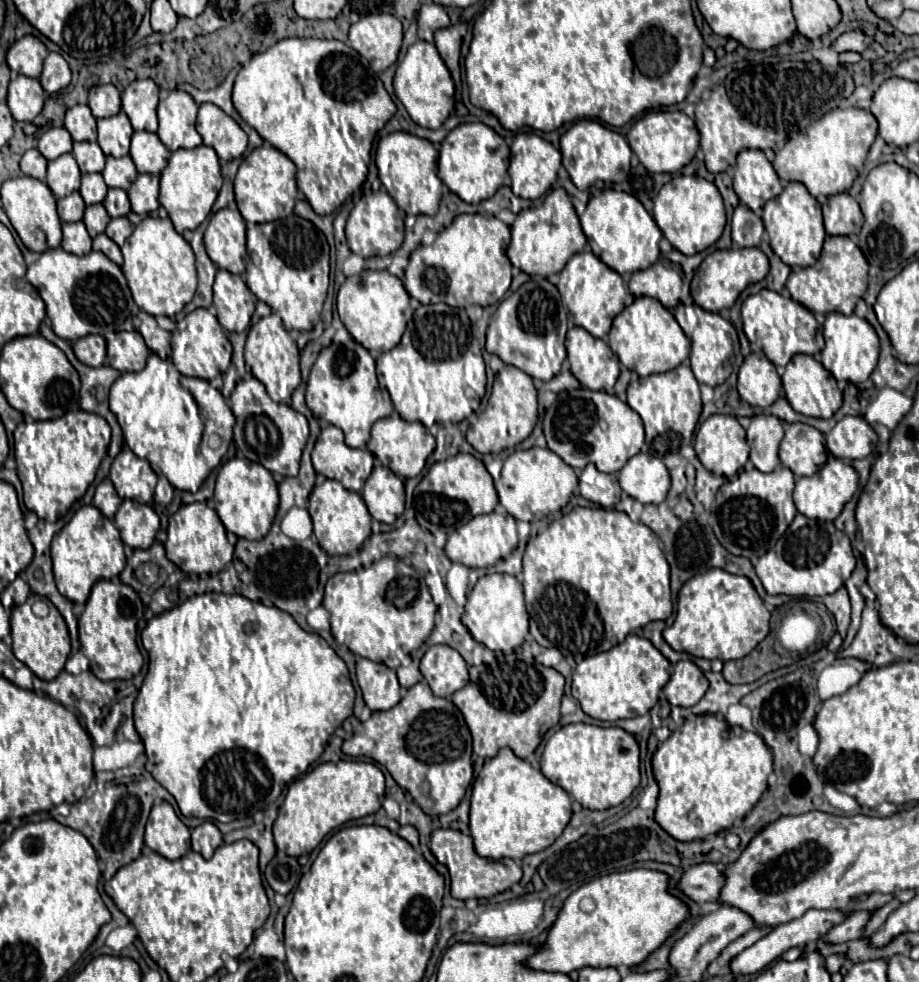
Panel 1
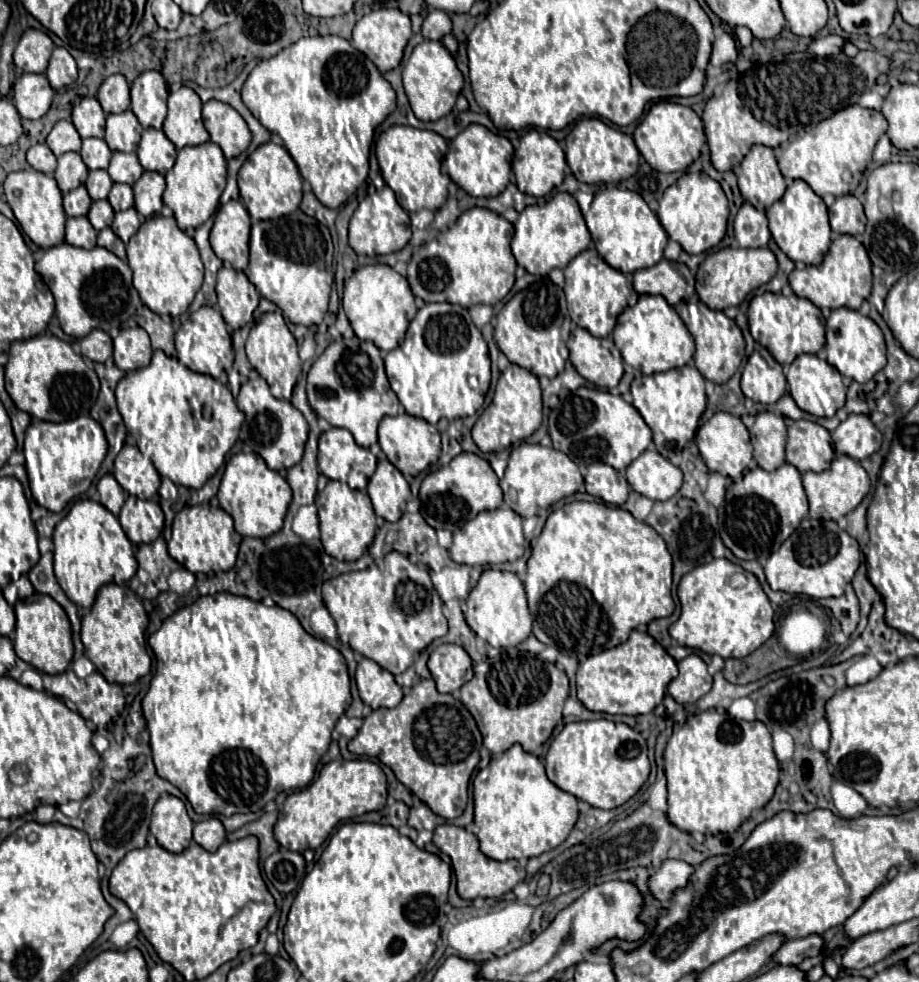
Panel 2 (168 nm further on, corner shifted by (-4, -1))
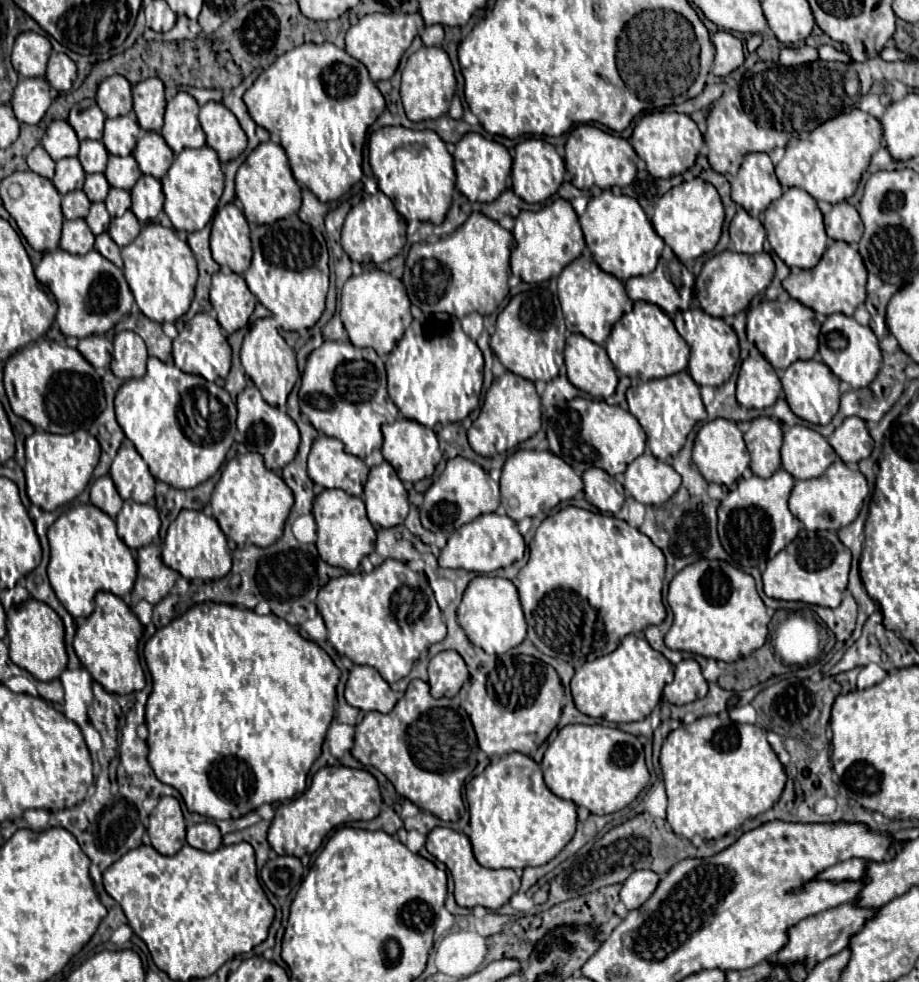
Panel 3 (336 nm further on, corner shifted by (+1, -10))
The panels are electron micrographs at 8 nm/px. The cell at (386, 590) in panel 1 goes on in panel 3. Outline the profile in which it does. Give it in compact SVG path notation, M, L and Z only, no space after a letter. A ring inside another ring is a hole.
M387 559L371 573L347 573L331 579L319 591L315 603L325 619L327 639L337 653L357 665L375 667L387 683L403 679L421 651L447 635L427 577L395 559Z

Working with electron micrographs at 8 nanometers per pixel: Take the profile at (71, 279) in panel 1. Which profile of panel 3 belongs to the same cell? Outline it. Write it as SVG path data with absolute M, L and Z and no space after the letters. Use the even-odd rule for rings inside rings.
M63 249L45 253L41 263L35 267L35 275L57 299L57 325L63 335L73 335L77 339L105 335L131 311L133 293L123 277L123 271L109 259L103 259L99 251L89 251L87 255L71 255Z

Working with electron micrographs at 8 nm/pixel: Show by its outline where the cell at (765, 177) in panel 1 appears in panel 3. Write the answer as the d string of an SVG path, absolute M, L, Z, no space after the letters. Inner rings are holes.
M767 153L745 155L739 173L731 181L731 199L749 215L759 217L771 201L781 197L781 183L775 177Z

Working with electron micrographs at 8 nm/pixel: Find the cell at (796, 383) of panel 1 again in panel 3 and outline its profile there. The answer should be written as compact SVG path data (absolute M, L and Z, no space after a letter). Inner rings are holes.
M795 361L791 363L783 377L781 377L781 383L783 383L783 391L785 391L785 397L787 397L787 403L791 407L791 411L809 421L809 423L817 423L817 425L827 425L831 421L831 417L837 413L839 409L839 379L831 373L831 369L823 363L823 361Z

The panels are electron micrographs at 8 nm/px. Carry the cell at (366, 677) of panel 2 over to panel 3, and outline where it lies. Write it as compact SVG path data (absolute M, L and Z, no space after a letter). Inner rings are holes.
M355 665L345 683L345 699L361 711L387 713L395 707L397 695L373 667Z

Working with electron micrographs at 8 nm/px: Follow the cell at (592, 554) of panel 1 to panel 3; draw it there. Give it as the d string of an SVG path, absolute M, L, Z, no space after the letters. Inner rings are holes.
M567 507L567 509L561 509L559 513L547 517L537 533L535 533L535 539L533 543L529 545L529 561L527 565L519 571L517 575L517 589L519 589L519 599L521 599L521 605L523 605L523 613L525 613L525 619L527 619L527 625L529 625L529 633L527 637L533 641L533 645L543 651L545 655L549 657L555 657L559 661L567 661L571 663L575 669L581 667L585 661L593 661L601 655L607 655L611 651L617 649L617 645L621 643L621 639L629 633L637 633L637 631L643 631L645 627L649 625L659 625L663 619L665 619L665 605L663 605L663 599L661 599L661 587L663 587L663 577L665 577L665 557L661 553L661 549L647 537L643 535L639 529L633 529L629 527L623 519L617 519L613 515L603 515L603 513L593 513L593 511L585 511L585 509L579 509L579 507Z

